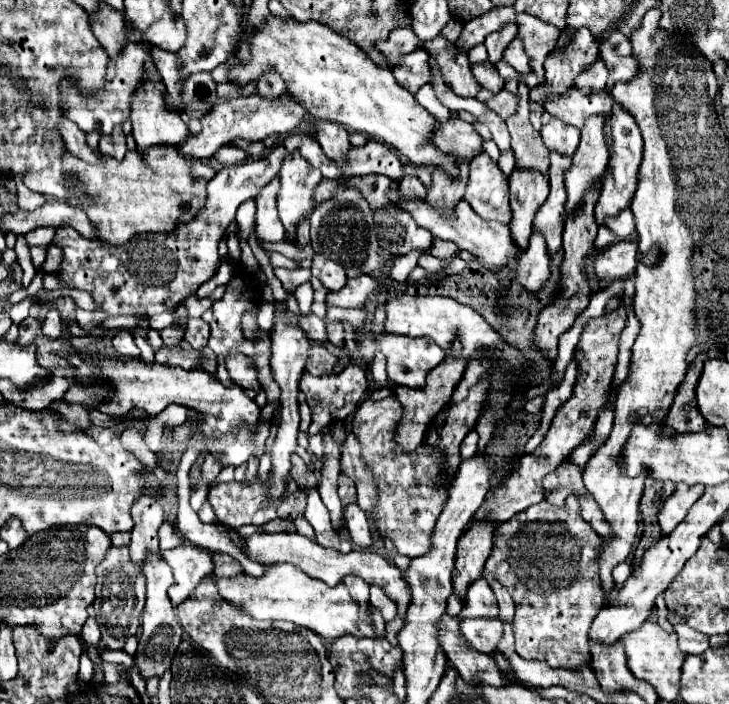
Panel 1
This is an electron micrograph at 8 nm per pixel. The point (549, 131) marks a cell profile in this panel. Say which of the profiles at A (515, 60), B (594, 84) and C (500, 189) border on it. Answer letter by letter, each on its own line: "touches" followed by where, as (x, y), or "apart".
A: apart
B: apart
C: apart

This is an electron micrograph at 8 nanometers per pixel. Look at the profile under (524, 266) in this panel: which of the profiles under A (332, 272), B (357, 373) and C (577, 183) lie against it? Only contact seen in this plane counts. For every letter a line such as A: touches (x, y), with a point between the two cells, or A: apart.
A: apart
B: apart
C: apart

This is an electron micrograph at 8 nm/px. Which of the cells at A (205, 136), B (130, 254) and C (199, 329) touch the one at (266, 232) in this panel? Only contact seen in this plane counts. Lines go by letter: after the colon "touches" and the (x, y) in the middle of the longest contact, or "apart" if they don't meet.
A: apart
B: touches (266, 185)
C: apart

